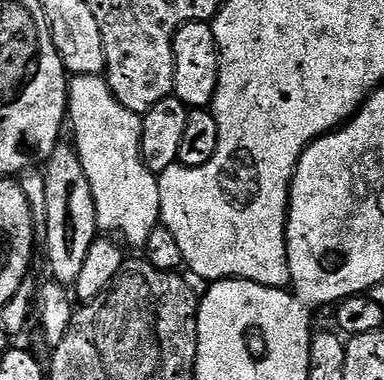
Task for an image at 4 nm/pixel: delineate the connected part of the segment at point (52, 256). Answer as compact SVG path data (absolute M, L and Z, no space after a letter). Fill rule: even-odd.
M61 142L53 154L45 161L45 206L47 207L47 264L51 267L54 283L73 286L81 266L89 255L89 246L97 238L95 222L95 203L85 178L81 158L71 142Z

